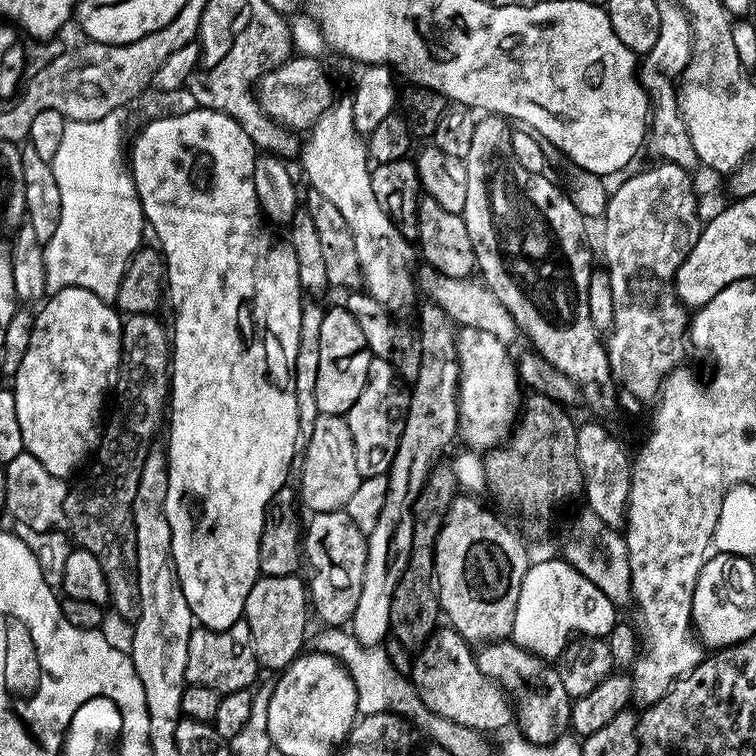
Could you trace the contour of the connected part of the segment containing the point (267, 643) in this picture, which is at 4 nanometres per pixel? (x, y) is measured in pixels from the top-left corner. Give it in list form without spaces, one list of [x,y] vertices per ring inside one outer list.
[[[261,575],[259,580],[250,586],[250,594],[246,594],[246,606],[244,607],[243,620],[250,626],[250,638],[254,638],[254,654],[261,669],[276,668],[284,670],[288,664],[300,652],[300,647],[305,647],[308,628],[308,616],[310,620],[310,597],[305,584],[299,575],[294,576],[266,576]]]

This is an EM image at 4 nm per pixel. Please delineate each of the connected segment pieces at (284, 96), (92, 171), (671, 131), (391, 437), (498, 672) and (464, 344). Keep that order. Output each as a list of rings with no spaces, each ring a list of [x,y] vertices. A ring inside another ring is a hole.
[[[293,55],[274,70],[270,70],[255,86],[256,100],[264,113],[282,128],[293,130],[311,129],[312,124],[334,103],[332,84],[328,72],[320,65],[321,61],[312,56]]]
[[[118,111],[97,120],[64,121],[62,143],[50,162],[54,178],[58,181],[58,195],[62,198],[62,218],[58,218],[58,230],[54,230],[53,237],[43,245],[47,295],[57,293],[58,290],[82,288],[113,303],[129,258],[143,243],[142,234],[146,232],[146,221],[140,199],[136,196],[136,187],[126,169],[124,115],[123,111]]]
[[[668,6],[660,9],[660,37],[650,51],[643,53],[638,64],[640,84],[648,95],[650,119],[646,137],[647,151],[652,151],[657,161],[666,164],[677,164],[689,170],[697,167],[694,154],[694,142],[690,142],[690,134],[686,130],[686,122],[680,117],[680,98],[678,81],[686,70],[686,62],[690,62],[692,53],[692,26],[687,16],[679,7]]]
[[[373,358],[370,374],[366,374],[366,386],[362,386],[362,394],[358,394],[346,417],[350,438],[354,438],[354,459],[358,461],[358,474],[361,478],[385,475],[394,462],[408,413],[408,398],[409,393],[397,376],[396,367],[385,360]]]
[[[511,639],[495,640],[492,644],[483,645],[475,653],[476,665],[486,678],[497,680],[508,693],[508,699],[512,701],[514,709],[514,724],[519,735],[525,740],[530,740],[534,744],[549,744],[569,731],[572,722],[572,701],[573,697],[566,694],[566,689],[562,687],[562,678],[559,671],[549,661],[536,656],[530,650],[515,644]]]
[[[460,328],[456,334],[456,349],[460,363],[460,431],[459,439],[465,440],[472,450],[491,450],[507,441],[522,407],[522,385],[520,375],[516,373],[516,361],[509,345],[498,342],[494,334],[486,334],[486,330]]]

